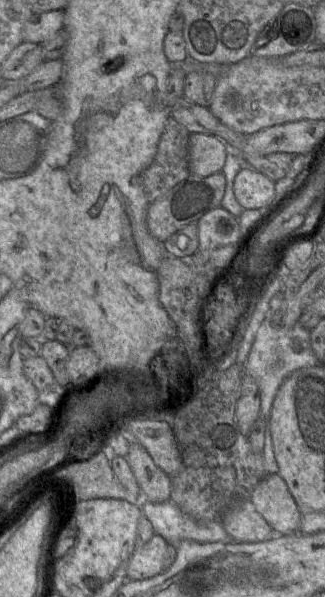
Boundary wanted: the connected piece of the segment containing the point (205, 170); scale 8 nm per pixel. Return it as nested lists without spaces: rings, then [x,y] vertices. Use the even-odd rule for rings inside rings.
[[[194,133],[189,138],[188,163],[191,174],[208,177],[222,171],[227,145],[212,135]]]

